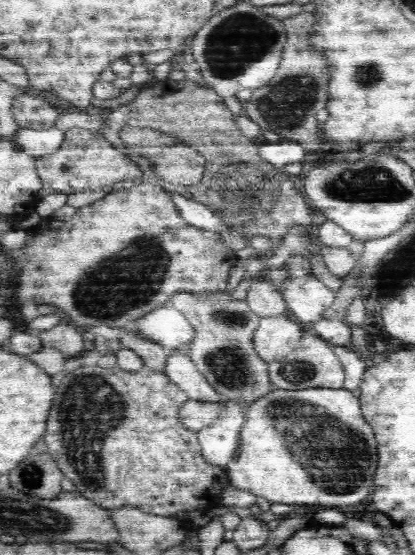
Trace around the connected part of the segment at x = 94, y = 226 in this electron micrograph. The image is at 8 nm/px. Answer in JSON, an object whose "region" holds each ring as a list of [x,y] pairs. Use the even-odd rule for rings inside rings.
{"region":[[[130,188],[123,192],[114,191],[91,205],[76,209],[72,217],[65,220],[67,226],[55,224],[34,229],[25,248],[29,264],[21,272],[17,300],[35,300],[35,304],[55,306],[65,320],[78,329],[87,330],[92,326],[123,329],[177,295],[211,297],[227,292],[229,269],[238,260],[236,252],[229,249],[227,254],[228,248],[220,233],[187,224],[171,198],[172,195],[163,190],[141,192]]]}

